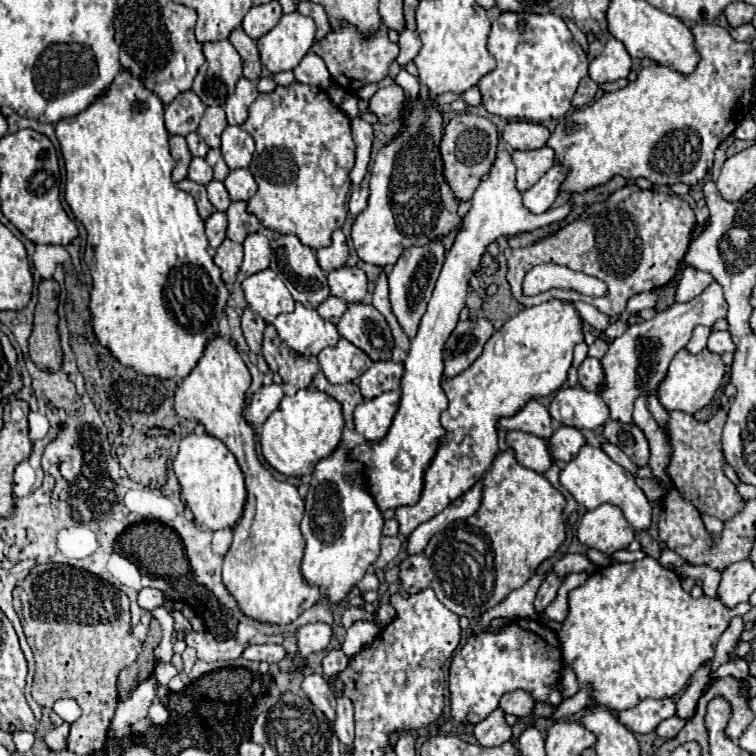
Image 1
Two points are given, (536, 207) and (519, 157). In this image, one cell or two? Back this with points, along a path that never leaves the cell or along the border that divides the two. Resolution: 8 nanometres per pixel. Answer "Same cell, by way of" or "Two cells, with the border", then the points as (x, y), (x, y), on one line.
Two cells, with the border (521, 194), (524, 191), (530, 189), (530, 187), (533, 187), (555, 164)

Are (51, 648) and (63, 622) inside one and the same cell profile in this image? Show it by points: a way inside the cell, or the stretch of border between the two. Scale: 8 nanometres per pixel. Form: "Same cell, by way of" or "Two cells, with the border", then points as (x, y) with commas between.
Same cell, by way of (53, 634)

